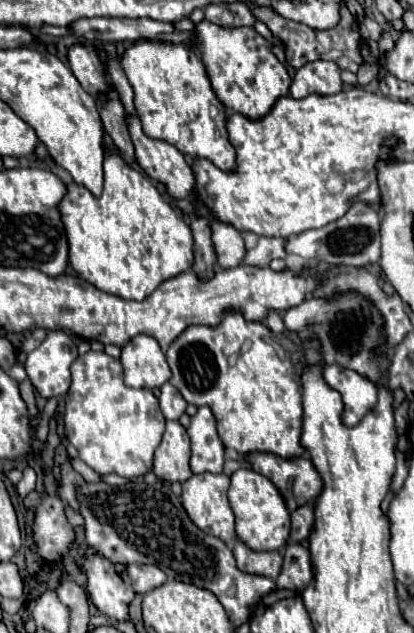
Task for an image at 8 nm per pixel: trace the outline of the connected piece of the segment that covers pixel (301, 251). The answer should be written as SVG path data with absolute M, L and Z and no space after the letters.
M356 203L350 207L350 211L338 219L332 221L320 229L308 229L300 235L292 235L286 239L284 245L288 255L300 255L302 259L310 261L324 261L334 265L372 265L380 259L380 213L364 203Z

